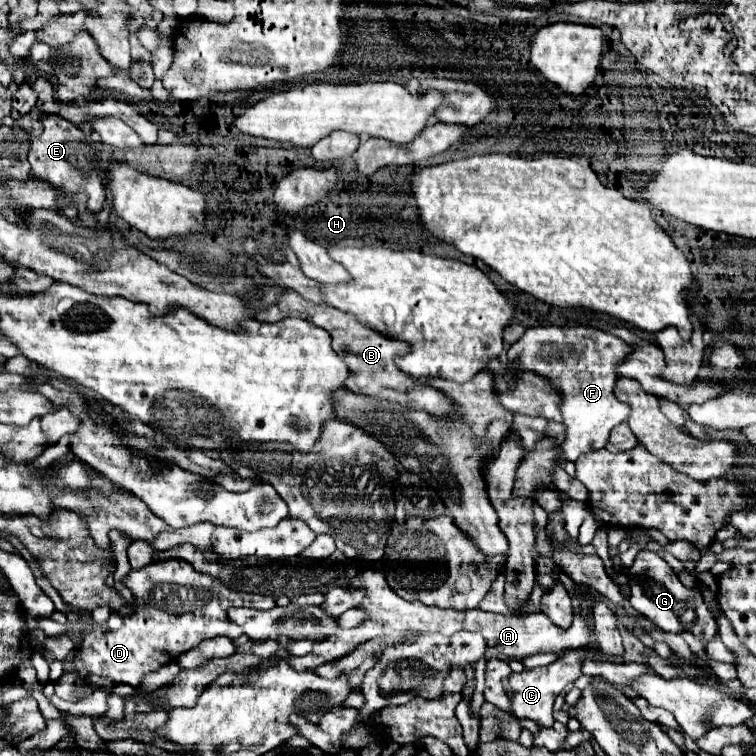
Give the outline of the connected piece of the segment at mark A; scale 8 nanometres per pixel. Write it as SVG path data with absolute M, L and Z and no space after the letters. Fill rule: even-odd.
M473 609L473 611L467 611L467 617L469 617L469 625L465 629L481 633L487 641L487 651L484 655L487 659L509 659L509 657L525 659L535 653L563 653L565 649L587 647L593 637L593 631L583 617L575 617L569 629L555 627L551 619L547 619L547 615L543 613L527 613L519 617L519 615L485 613L481 609Z

